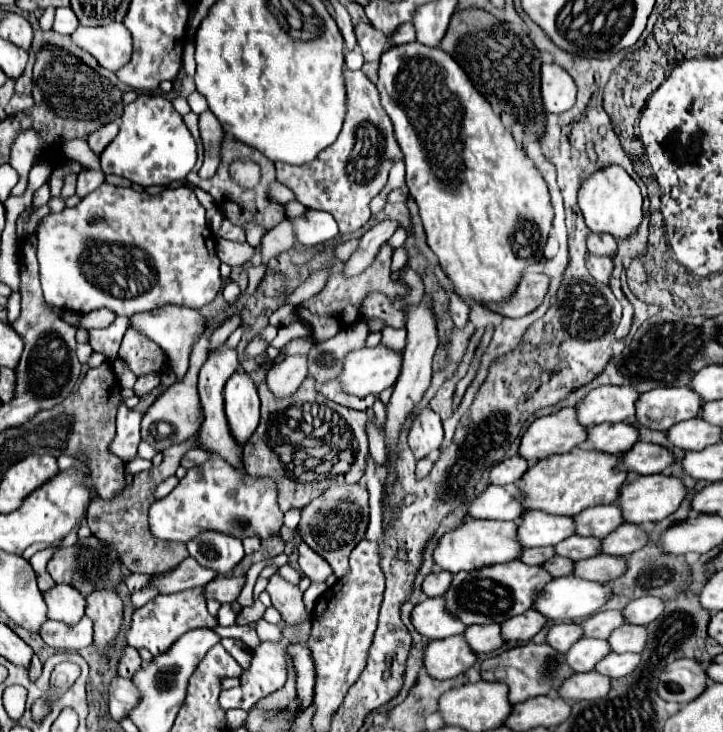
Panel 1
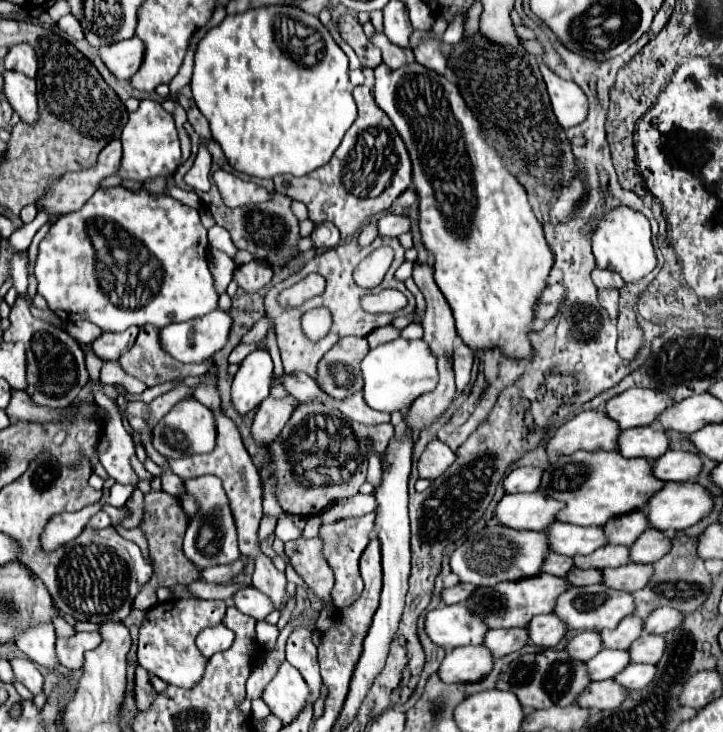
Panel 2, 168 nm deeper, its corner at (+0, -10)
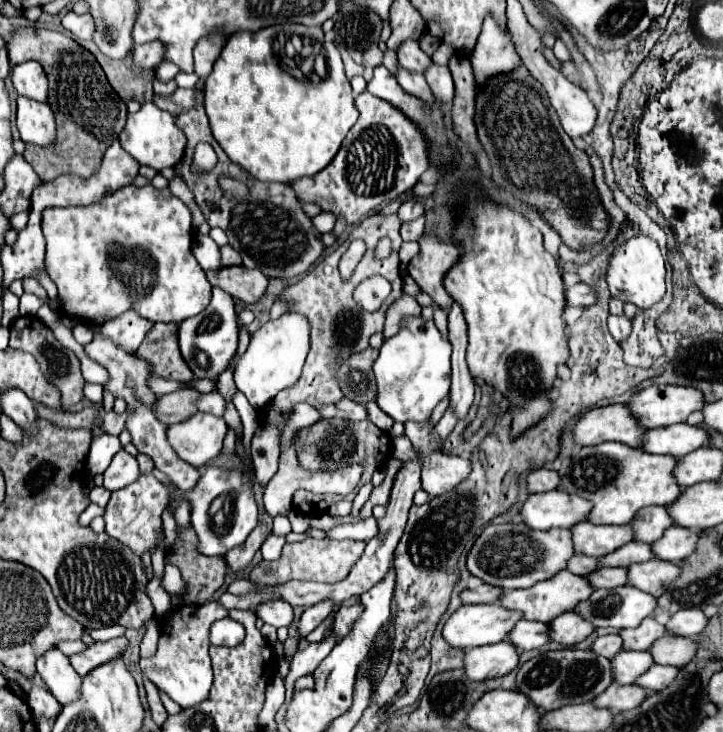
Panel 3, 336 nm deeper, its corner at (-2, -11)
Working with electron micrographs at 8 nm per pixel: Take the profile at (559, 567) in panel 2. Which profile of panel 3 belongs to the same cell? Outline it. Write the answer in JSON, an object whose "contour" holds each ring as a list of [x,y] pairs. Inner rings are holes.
{"contour":[[[573,555],[567,563],[567,571],[575,573],[575,575],[583,575],[583,577],[595,569],[597,569],[597,559],[587,557],[587,555]]]}

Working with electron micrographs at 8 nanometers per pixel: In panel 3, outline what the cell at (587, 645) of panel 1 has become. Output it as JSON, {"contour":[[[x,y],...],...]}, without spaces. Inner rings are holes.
{"contour":[[[619,651],[615,659],[611,659],[611,675],[619,685],[633,683],[647,667],[653,665],[653,657],[647,651]]]}

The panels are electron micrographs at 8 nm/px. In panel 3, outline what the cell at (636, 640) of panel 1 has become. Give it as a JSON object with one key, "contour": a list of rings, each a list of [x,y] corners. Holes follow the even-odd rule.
{"contour":[[[663,635],[659,637],[651,647],[651,657],[659,665],[673,665],[673,667],[683,667],[689,663],[695,655],[695,643],[691,639],[675,637],[675,635]]]}

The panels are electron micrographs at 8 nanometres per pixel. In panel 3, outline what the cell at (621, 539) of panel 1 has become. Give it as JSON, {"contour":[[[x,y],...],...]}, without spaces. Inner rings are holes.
{"contour":[[[669,527],[663,533],[663,539],[657,539],[651,543],[651,551],[657,559],[669,561],[669,563],[679,563],[687,555],[695,551],[699,531],[697,529],[685,529],[685,527]]]}

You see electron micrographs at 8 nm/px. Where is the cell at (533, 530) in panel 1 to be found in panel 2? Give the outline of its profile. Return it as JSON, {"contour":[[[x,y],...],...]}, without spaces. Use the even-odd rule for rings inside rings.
{"contour":[[[553,522],[547,528],[549,534],[549,546],[551,552],[563,554],[563,556],[577,556],[577,554],[591,554],[597,548],[603,548],[607,542],[607,536],[603,528],[585,528],[565,522]]]}

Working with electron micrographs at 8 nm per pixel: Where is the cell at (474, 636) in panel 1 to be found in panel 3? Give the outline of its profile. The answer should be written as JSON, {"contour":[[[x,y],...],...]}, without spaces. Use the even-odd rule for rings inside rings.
{"contour":[[[521,619],[521,621],[511,629],[511,633],[507,635],[507,639],[511,641],[511,645],[513,645],[517,651],[537,649],[537,647],[541,647],[541,645],[545,645],[545,643],[549,641],[547,623]]]}

